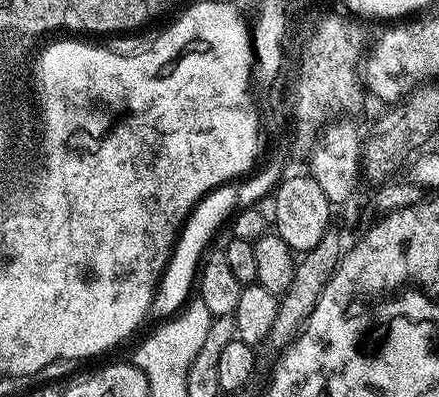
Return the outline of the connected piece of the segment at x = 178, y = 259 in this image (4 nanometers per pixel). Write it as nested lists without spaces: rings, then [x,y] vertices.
[[[236,184],[221,185],[207,194],[189,213],[188,219],[178,232],[172,255],[161,275],[158,290],[154,292],[150,305],[150,316],[163,321],[179,313],[192,294],[201,258],[210,246],[210,241],[219,227],[234,214],[237,202]]]

